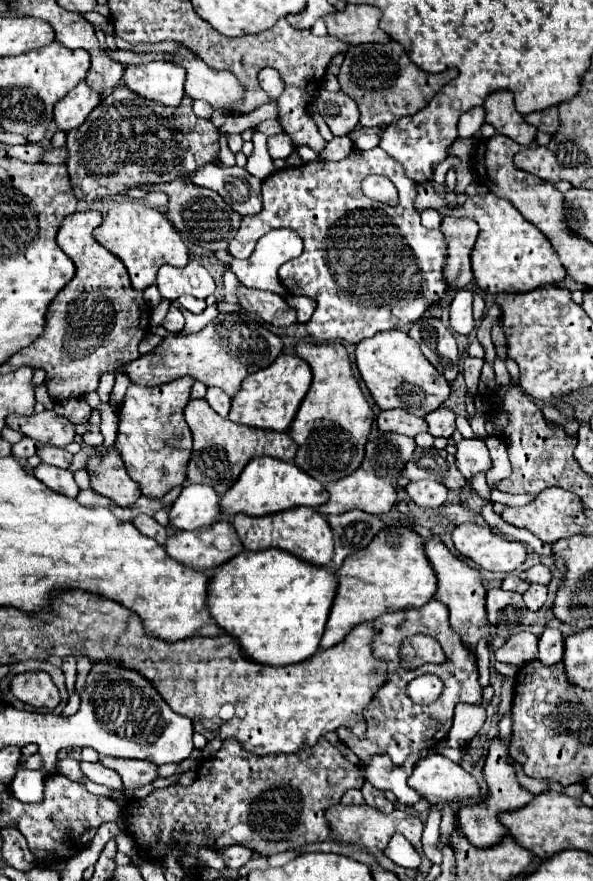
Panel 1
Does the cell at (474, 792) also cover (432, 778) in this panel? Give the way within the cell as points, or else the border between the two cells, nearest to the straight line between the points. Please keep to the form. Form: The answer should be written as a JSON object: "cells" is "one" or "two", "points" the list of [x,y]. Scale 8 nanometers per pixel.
{"cells":"one","points":[[451,778]]}

